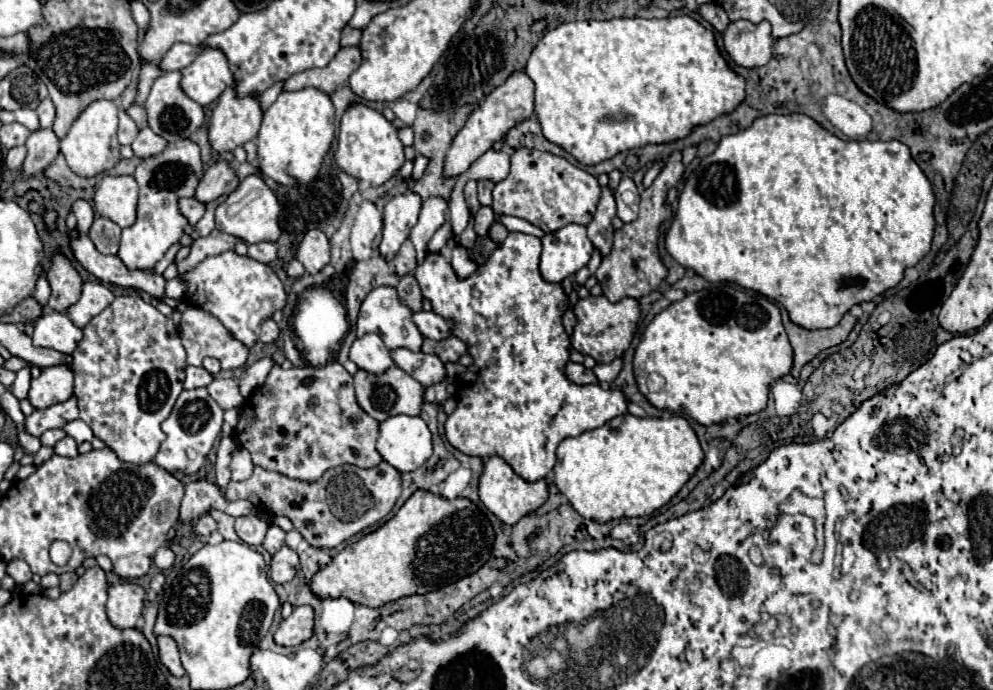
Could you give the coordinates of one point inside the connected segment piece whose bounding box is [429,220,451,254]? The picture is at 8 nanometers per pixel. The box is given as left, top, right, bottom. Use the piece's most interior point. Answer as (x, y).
(441, 237)

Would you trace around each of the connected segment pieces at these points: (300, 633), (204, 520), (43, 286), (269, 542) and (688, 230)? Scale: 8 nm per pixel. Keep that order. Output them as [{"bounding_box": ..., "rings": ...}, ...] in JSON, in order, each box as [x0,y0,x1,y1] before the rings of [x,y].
[{"bounding_box":[275,606,315,646],"rings":[[[297,606],[293,614],[283,620],[275,632],[275,642],[281,646],[299,646],[313,636],[315,610],[311,606]]]},{"bounding_box":[195,514,217,536],"rings":[[[209,514],[201,516],[201,518],[195,522],[195,534],[209,536],[209,534],[211,534],[211,532],[215,532],[215,530],[217,530],[217,522],[215,522]]]},{"bounding_box":[33,276,51,306],"rings":[[[41,276],[41,278],[37,280],[37,288],[35,288],[35,292],[33,292],[33,298],[35,298],[41,306],[45,306],[45,304],[47,304],[47,300],[49,300],[49,294],[51,294],[49,282],[47,282],[47,278],[45,278],[45,276]]]},{"bounding_box":[263,526,285,554],"rings":[[[269,526],[267,530],[267,536],[265,536],[265,542],[263,542],[263,548],[269,552],[269,554],[275,554],[281,546],[285,544],[285,532],[279,528],[279,526]]]},{"bounding_box":[665,114,935,330],"rings":[[[769,114],[757,118],[747,130],[723,136],[717,144],[715,152],[701,158],[699,164],[693,166],[693,170],[687,176],[687,182],[679,196],[679,210],[673,218],[671,228],[667,230],[665,244],[667,252],[685,268],[695,270],[699,276],[703,276],[709,282],[733,282],[739,284],[745,290],[755,290],[781,306],[789,312],[789,318],[807,328],[807,330],[819,330],[819,328],[831,328],[841,320],[845,312],[849,312],[851,306],[861,304],[865,300],[873,300],[875,296],[883,294],[885,290],[897,286],[903,278],[905,268],[915,266],[929,250],[931,240],[935,232],[935,218],[933,218],[933,206],[935,196],[931,182],[919,168],[919,164],[911,158],[909,148],[899,140],[841,140],[823,126],[819,126],[813,118],[807,114]]]}]

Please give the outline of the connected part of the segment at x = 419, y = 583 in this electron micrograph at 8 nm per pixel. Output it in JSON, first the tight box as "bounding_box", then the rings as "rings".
{"bounding_box":[311,490,495,608],"rings":[[[417,490],[399,510],[375,532],[363,536],[359,542],[345,546],[325,568],[321,568],[311,582],[319,598],[347,598],[355,604],[379,608],[391,600],[411,594],[427,594],[453,584],[465,576],[475,574],[489,558],[495,542],[495,532],[489,518],[467,498],[447,500],[429,490]]]}

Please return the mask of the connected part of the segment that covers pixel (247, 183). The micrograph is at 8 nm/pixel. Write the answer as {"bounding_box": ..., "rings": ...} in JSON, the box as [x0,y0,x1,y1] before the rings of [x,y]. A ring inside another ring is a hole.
{"bounding_box":[215,174,281,244],"rings":[[[251,174],[245,180],[239,182],[239,188],[233,190],[225,202],[221,202],[215,210],[215,224],[221,232],[233,234],[247,244],[255,242],[277,242],[281,236],[281,226],[279,226],[279,214],[281,214],[281,202],[277,200],[275,192],[265,184],[261,174]],[[239,204],[237,214],[229,214],[227,208]]]}

